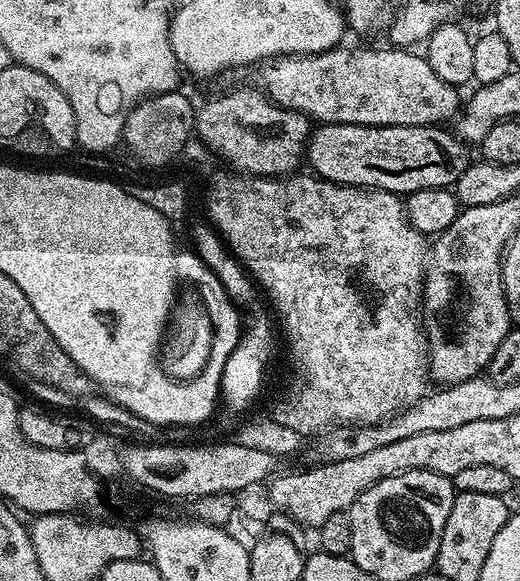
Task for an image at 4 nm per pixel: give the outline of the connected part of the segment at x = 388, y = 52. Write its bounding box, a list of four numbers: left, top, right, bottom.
[257,47,459,125]

